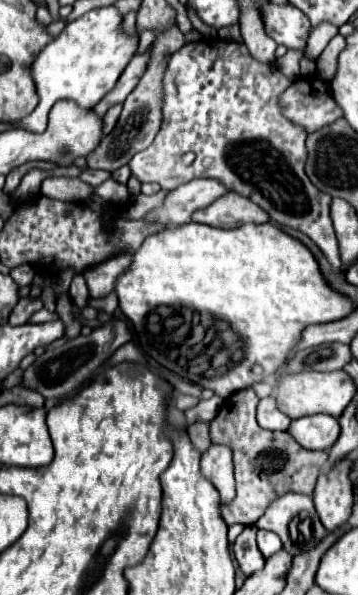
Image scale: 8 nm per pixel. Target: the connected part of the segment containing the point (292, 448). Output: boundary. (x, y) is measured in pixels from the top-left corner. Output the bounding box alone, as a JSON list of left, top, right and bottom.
[211,387,327,525]

